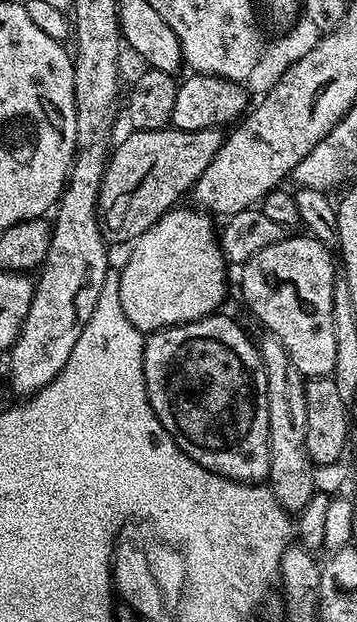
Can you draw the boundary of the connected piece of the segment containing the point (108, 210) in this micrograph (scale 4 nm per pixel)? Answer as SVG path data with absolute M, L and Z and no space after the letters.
M170 125L162 131L131 131L128 136L110 152L95 206L101 233L111 245L130 244L176 206L205 173L205 165L213 161L225 138L217 127L182 131Z

